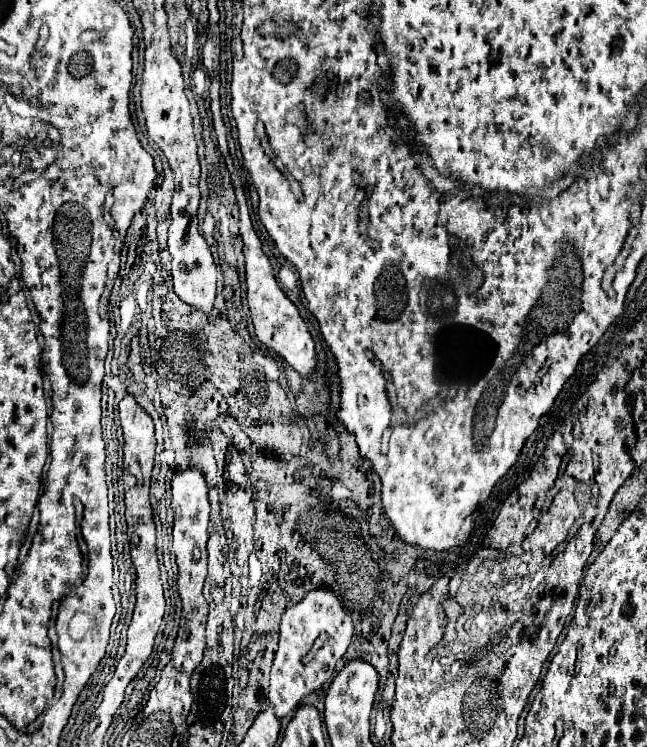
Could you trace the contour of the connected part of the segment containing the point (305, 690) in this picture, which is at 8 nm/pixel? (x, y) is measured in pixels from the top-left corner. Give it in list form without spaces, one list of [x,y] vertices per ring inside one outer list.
[[[319,588],[309,592],[299,604],[291,606],[281,620],[275,662],[271,668],[269,702],[275,708],[277,718],[287,716],[297,708],[297,704],[311,692],[319,690],[335,672],[337,662],[345,656],[353,636],[353,622],[349,612],[341,606],[339,598],[327,590]]]

